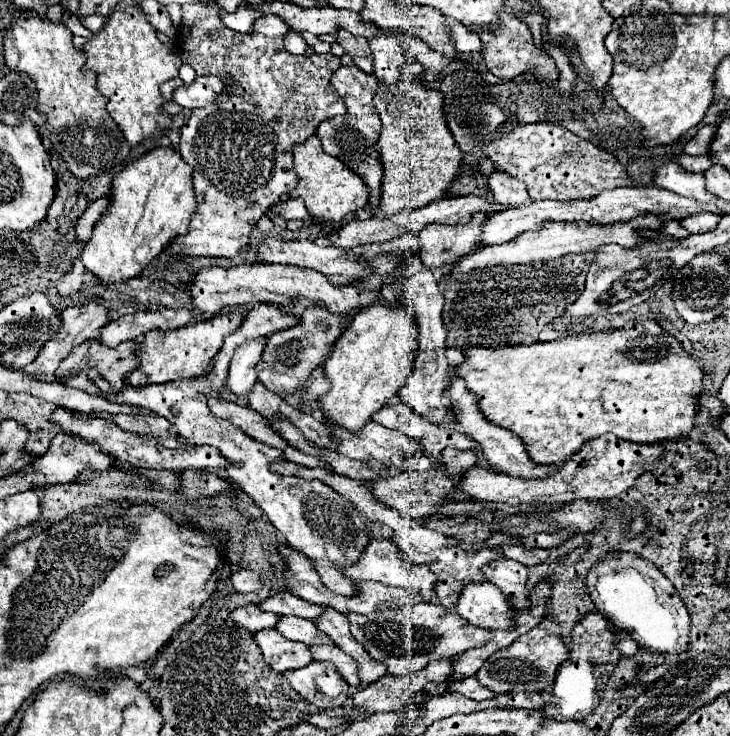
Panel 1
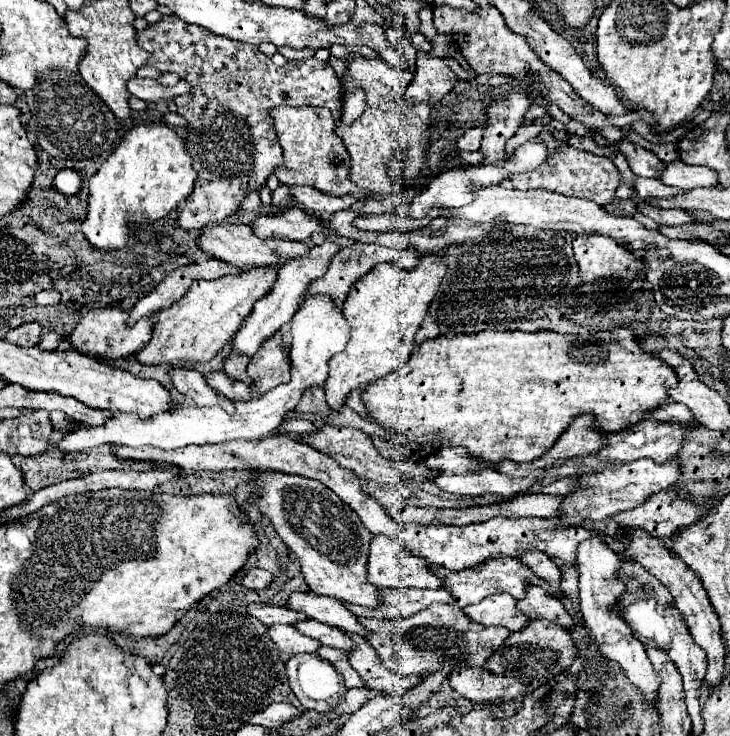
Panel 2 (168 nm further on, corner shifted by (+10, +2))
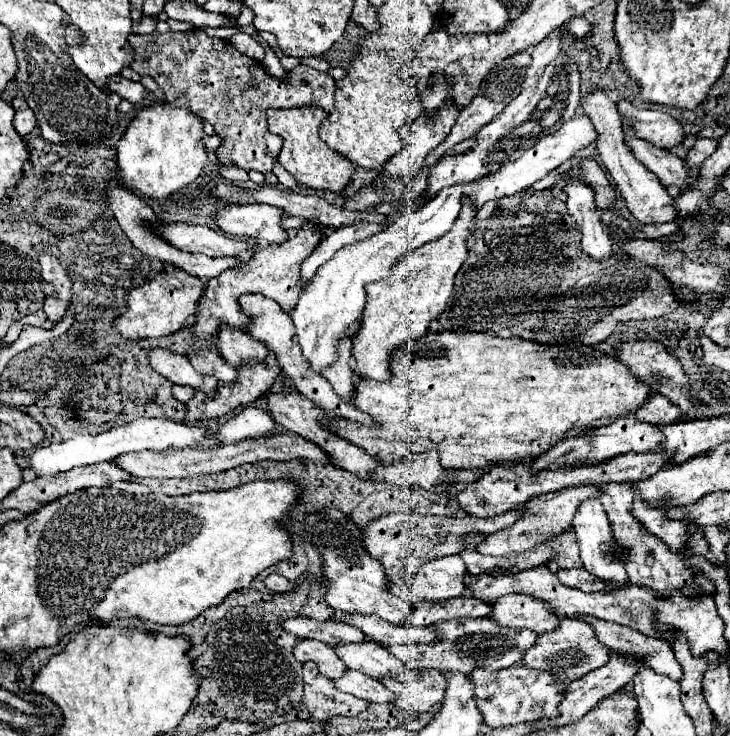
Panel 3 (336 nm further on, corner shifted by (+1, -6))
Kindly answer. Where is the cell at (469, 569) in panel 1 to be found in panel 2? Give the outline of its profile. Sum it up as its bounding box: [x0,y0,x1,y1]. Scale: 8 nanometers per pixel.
[430,556,564,608]

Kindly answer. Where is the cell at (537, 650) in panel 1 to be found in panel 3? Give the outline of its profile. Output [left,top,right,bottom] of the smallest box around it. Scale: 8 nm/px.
[523,618,611,682]

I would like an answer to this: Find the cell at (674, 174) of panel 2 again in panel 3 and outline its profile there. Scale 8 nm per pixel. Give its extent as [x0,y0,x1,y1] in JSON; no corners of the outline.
[623,120,687,188]

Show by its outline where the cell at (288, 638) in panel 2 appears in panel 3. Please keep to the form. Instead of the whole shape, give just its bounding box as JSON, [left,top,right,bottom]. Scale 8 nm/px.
[293,638,347,678]

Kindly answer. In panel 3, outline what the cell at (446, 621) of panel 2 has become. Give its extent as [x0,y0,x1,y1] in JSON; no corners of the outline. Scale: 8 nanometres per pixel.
[387,618,537,674]

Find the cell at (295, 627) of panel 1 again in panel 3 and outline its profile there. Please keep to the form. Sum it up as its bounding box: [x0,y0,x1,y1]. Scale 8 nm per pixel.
[335,642,421,682]

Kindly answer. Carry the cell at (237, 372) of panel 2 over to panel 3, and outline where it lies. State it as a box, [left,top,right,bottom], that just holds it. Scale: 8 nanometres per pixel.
[215,324,267,368]

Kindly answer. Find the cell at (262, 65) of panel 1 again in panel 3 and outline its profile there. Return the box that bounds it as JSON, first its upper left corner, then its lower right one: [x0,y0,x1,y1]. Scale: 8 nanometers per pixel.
[129,32,335,172]

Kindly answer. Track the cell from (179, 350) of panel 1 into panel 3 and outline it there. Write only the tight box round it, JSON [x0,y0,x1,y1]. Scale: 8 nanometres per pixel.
[195,224,325,340]

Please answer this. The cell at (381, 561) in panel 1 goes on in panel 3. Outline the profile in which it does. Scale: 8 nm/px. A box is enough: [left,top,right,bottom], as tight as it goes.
[407,554,467,600]

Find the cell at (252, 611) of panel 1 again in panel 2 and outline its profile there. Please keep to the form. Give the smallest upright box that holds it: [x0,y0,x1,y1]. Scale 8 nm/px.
[246,604,306,626]

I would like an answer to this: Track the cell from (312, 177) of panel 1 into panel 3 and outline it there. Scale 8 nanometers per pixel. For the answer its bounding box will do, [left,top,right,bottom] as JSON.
[267,106,353,192]

